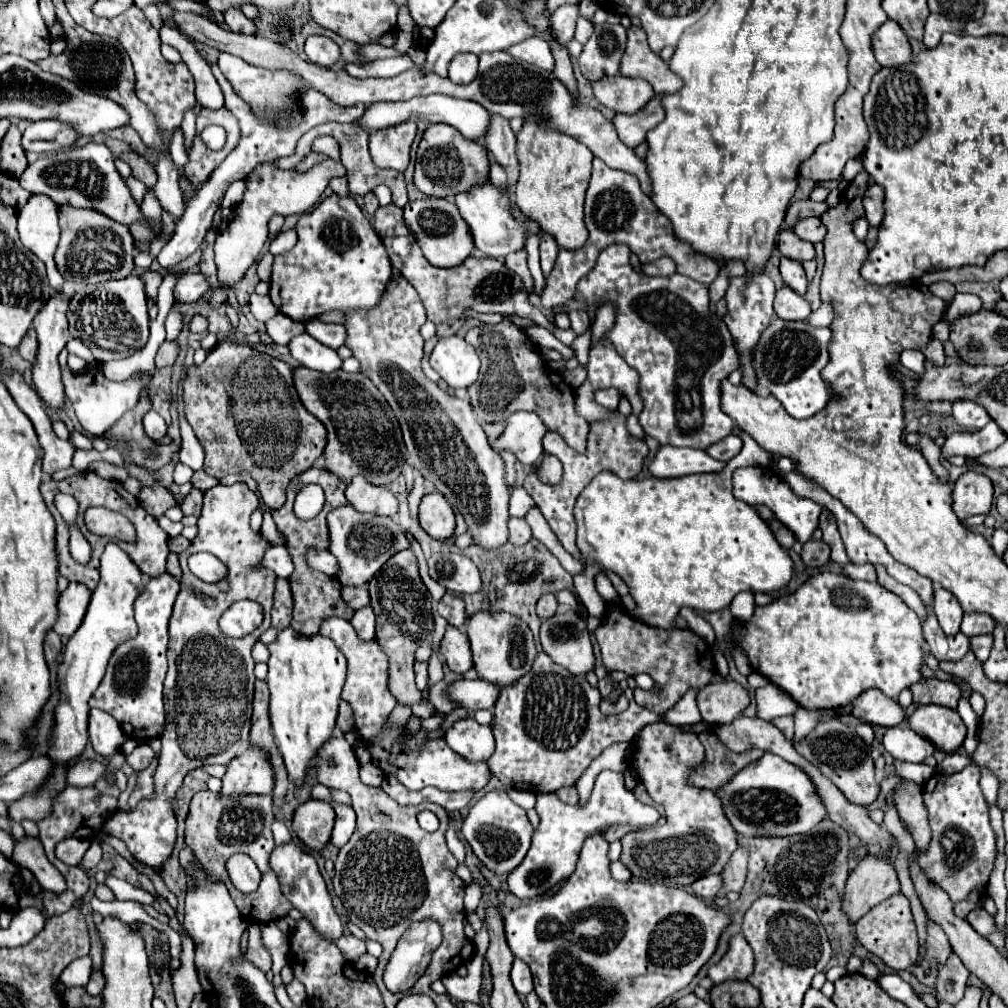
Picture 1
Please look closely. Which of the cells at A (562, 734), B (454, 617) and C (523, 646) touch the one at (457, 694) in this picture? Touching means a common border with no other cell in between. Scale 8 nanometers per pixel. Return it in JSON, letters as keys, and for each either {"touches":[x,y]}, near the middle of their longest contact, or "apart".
{"A":{"touches":[497,698]},"B":"apart","C":{"touches":[490,681]}}

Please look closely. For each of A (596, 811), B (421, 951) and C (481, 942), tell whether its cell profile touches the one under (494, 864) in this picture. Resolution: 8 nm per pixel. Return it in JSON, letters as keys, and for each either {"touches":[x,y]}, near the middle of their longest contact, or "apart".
{"A":{"touches":[526,852]},"B":"apart","C":"apart"}

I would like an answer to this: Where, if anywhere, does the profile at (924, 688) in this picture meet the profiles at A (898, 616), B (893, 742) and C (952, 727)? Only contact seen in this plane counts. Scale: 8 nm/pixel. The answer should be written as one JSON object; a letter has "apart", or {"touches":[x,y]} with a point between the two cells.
{"A":{"touches":[917,682]},"B":"apart","C":{"touches":[937,704]}}

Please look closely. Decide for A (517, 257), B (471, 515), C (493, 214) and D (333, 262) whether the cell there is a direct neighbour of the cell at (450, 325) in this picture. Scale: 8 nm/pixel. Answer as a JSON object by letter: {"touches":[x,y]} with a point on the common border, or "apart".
{"A":{"touches":[517,274]},"B":{"touches":[417,294]},"C":{"touches":[490,257]},"D":{"touches":[384,245]}}

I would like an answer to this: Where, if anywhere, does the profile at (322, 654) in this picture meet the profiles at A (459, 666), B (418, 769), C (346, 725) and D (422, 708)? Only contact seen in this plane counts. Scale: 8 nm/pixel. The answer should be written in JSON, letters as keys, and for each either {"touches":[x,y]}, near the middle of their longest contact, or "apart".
{"A":"apart","B":{"touches":[345,658]},"C":{"touches":[336,716]},"D":"apart"}

